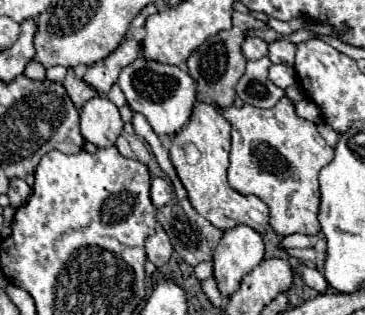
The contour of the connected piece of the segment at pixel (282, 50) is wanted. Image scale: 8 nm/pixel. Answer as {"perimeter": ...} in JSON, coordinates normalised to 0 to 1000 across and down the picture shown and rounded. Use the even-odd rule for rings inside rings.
{"perimeter":[[[753,127],[737,140],[737,184],[753,203],[792,203],[803,210],[803,165],[808,165],[808,140],[792,127]]]}

